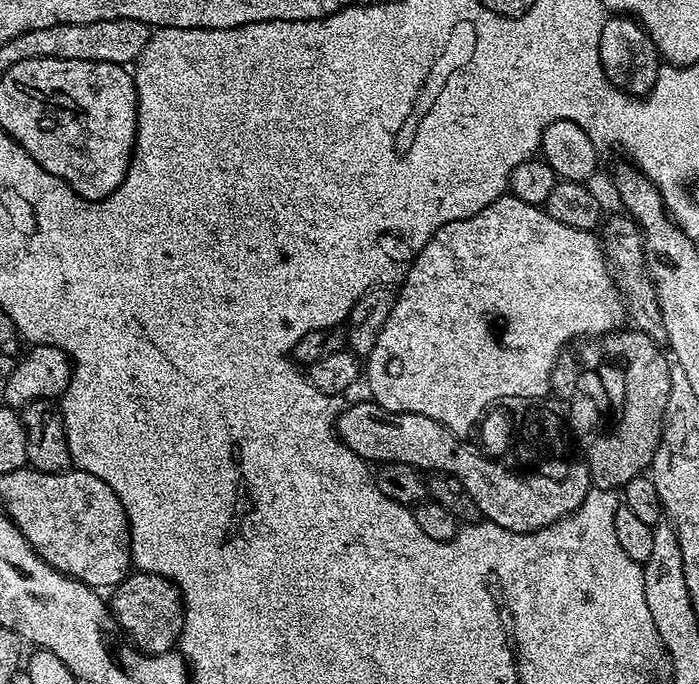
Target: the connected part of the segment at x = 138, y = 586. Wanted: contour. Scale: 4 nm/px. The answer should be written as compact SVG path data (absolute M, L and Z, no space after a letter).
M133 571L121 584L111 589L110 607L112 618L122 629L123 635L133 645L143 649L145 653L157 656L163 652L173 651L177 647L184 630L184 599L180 597L179 587L173 584L171 580L162 578L153 572Z

